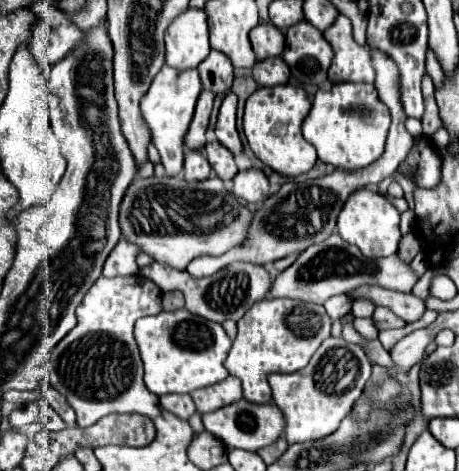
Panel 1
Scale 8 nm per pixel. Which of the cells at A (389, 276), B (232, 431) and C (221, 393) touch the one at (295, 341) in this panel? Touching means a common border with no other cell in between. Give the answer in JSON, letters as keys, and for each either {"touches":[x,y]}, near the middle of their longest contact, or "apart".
{"A":{"touches":[295,299]},"B":{"touches":[254,402]},"C":{"touches":[240,381]}}

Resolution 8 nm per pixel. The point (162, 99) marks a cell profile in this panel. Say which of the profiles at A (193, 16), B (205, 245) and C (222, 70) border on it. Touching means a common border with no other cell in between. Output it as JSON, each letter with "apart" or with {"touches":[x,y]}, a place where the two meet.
{"A":{"touches":[178,70]},"B":{"touches":[173,175]},"C":{"touches":[199,78]}}

